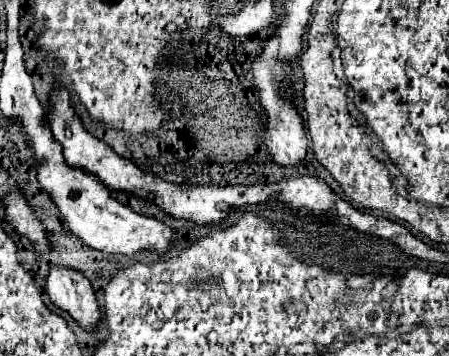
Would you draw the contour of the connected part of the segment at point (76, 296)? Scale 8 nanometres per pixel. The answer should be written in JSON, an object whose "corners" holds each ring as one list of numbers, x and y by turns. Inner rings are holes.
{"corners":[[53,265,47,275,47,293,51,301,85,329,93,331,99,321,99,303,89,279,71,267]]}

